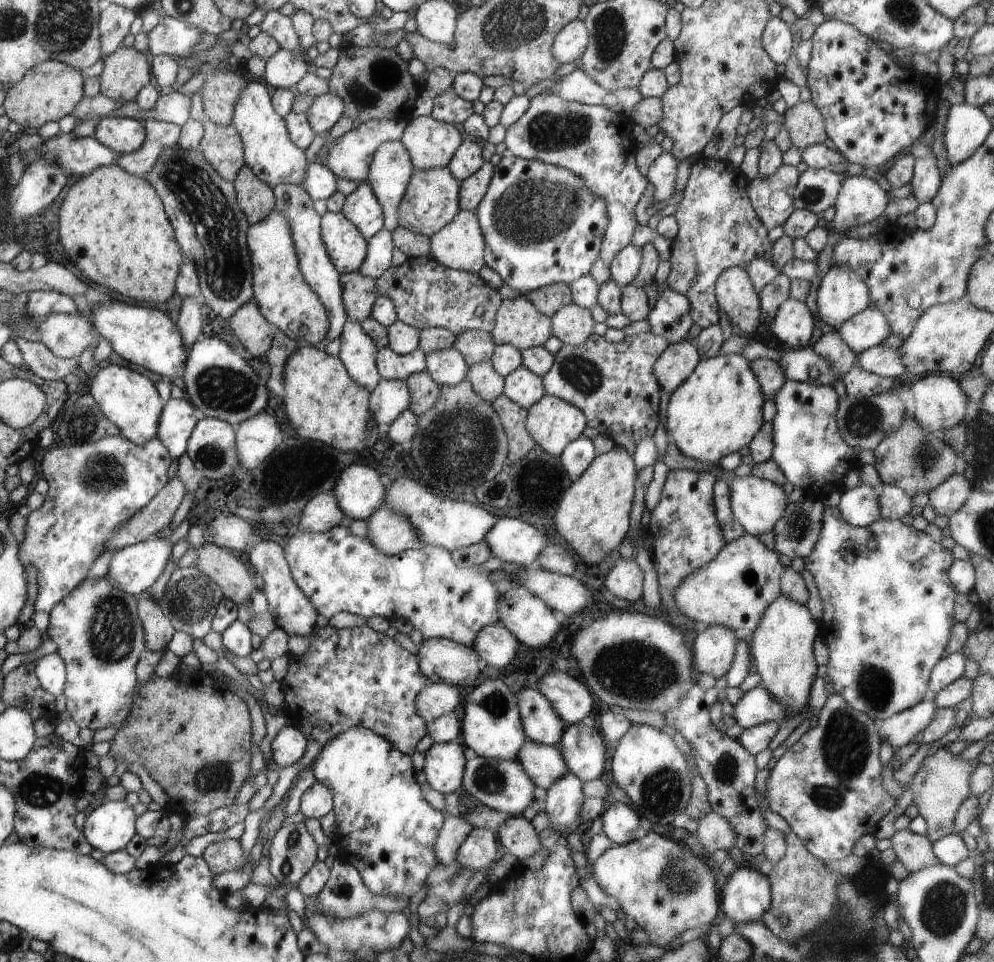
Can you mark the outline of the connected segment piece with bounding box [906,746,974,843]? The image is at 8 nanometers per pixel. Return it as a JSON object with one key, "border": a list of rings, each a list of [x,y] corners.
{"border":[[[943,748],[933,756],[926,756],[914,778],[906,785],[914,794],[913,804],[926,821],[925,841],[931,843],[954,834],[955,818],[959,806],[970,796],[969,782],[974,768],[969,761],[960,760],[958,756],[946,752]]]}

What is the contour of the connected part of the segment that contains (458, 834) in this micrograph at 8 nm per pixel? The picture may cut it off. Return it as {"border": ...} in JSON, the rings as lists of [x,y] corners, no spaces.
{"border":[[[446,815],[447,820],[438,834],[435,846],[437,860],[446,868],[458,867],[457,852],[466,837],[474,829],[468,820]]]}

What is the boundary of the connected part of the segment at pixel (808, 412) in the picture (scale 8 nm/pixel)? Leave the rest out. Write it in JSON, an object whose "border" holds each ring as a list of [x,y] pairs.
{"border":[[[787,381],[773,401],[776,415],[771,420],[774,443],[771,459],[781,468],[787,482],[817,501],[824,500],[826,492],[846,490],[844,477],[852,468],[852,448],[839,430],[839,398],[834,385]]]}

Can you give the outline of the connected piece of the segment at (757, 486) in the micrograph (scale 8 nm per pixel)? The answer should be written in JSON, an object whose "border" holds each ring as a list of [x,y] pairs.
{"border":[[[752,474],[734,479],[729,486],[729,499],[735,519],[743,526],[746,534],[756,537],[772,531],[772,527],[784,516],[784,510],[788,504],[786,494],[779,484]]]}

